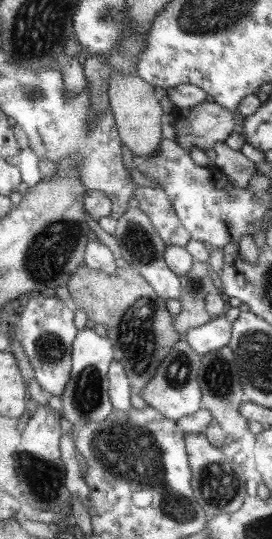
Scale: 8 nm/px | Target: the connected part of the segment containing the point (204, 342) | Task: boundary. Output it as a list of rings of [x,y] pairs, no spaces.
[[[229,307],[225,314],[212,318],[202,327],[192,329],[186,333],[184,339],[198,355],[206,355],[208,351],[222,349],[229,345],[232,337],[232,323],[240,313],[239,308]]]

